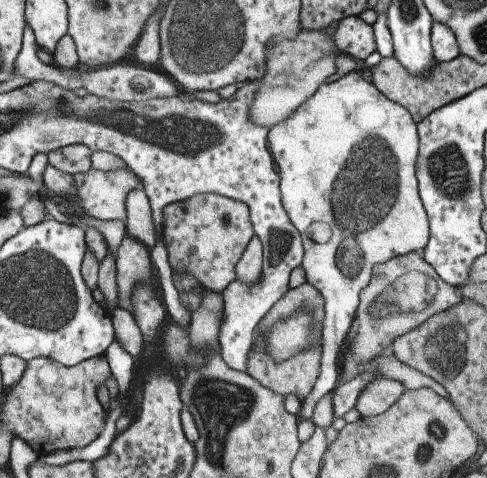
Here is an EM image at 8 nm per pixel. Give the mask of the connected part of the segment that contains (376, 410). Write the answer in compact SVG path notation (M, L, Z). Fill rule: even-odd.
M377 376L357 398L355 408L361 416L375 417L384 414L404 394L406 388L400 381Z

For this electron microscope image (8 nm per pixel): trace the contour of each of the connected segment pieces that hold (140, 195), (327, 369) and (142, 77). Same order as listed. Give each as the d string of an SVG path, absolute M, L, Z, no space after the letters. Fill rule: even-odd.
M143 188L135 189L125 200L127 219L125 227L128 236L144 243L152 250L157 243L157 230L153 223L151 204Z
M352 70L335 82L322 83L291 115L270 128L267 139L280 175L279 187L284 210L301 234L301 265L306 280L318 289L325 300L321 371L312 390L302 400L300 412L308 419L313 415L318 401L338 386L340 362L360 304L359 294L368 286L375 264L408 253L422 252L427 245L429 220L419 195L415 173L419 134L417 124L406 108L384 96L370 82L367 71ZM314 222L330 226L332 236L328 242L320 244L308 236L308 228Z
M28 27L23 32L23 46L15 60L15 76L24 76L34 81L48 81L64 87L66 90L74 91L84 88L88 95L104 97L111 101L147 101L155 98L168 98L183 96L188 100L198 99L208 103L218 103L222 100L219 93L214 90L198 90L195 93L178 92L178 84L172 82L170 76L164 76L161 72L134 66L134 64L115 64L106 68L85 68L85 67L59 67L58 65L46 65L36 56L37 42L34 31Z

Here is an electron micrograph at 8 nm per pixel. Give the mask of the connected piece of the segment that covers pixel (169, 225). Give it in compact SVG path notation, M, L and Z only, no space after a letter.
M216 193L195 194L163 208L161 238L174 273L195 277L208 291L221 293L235 280L235 266L255 235L245 202Z

